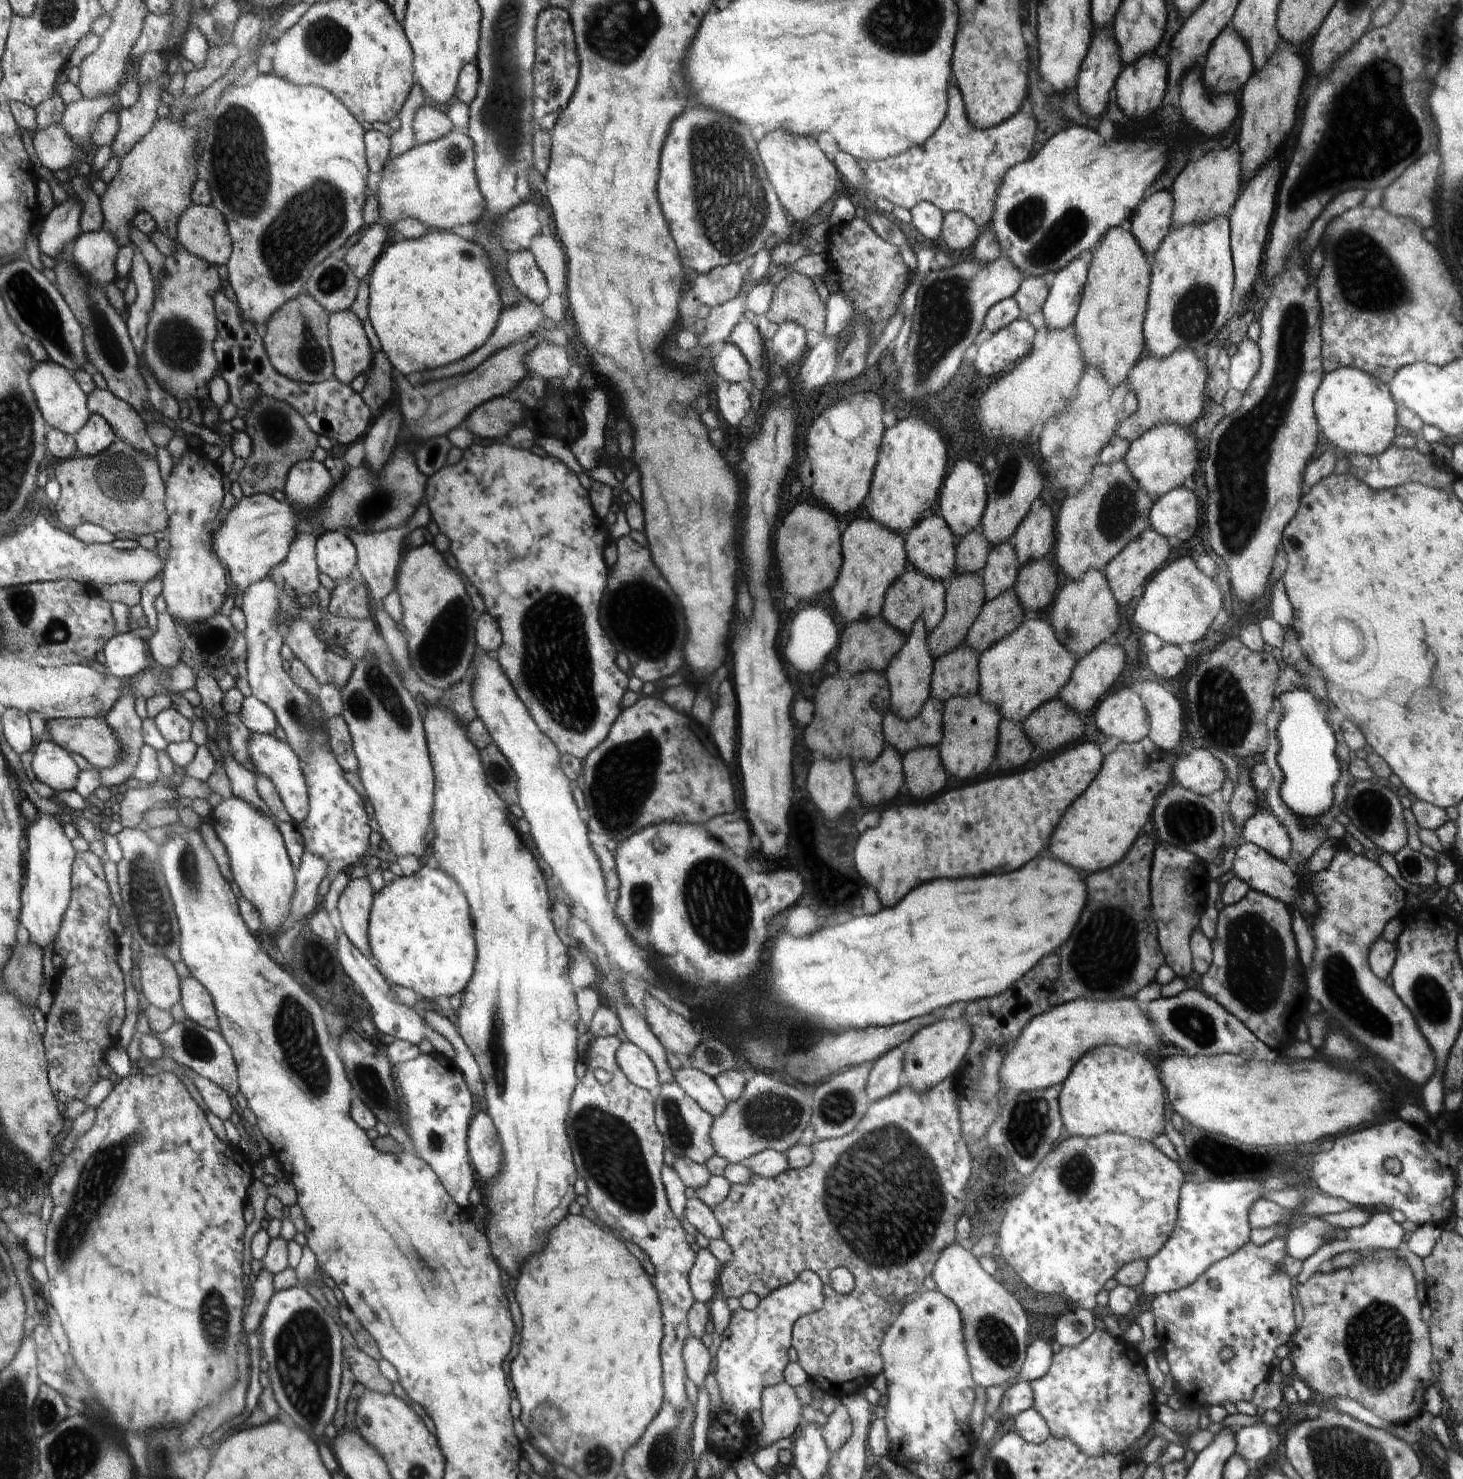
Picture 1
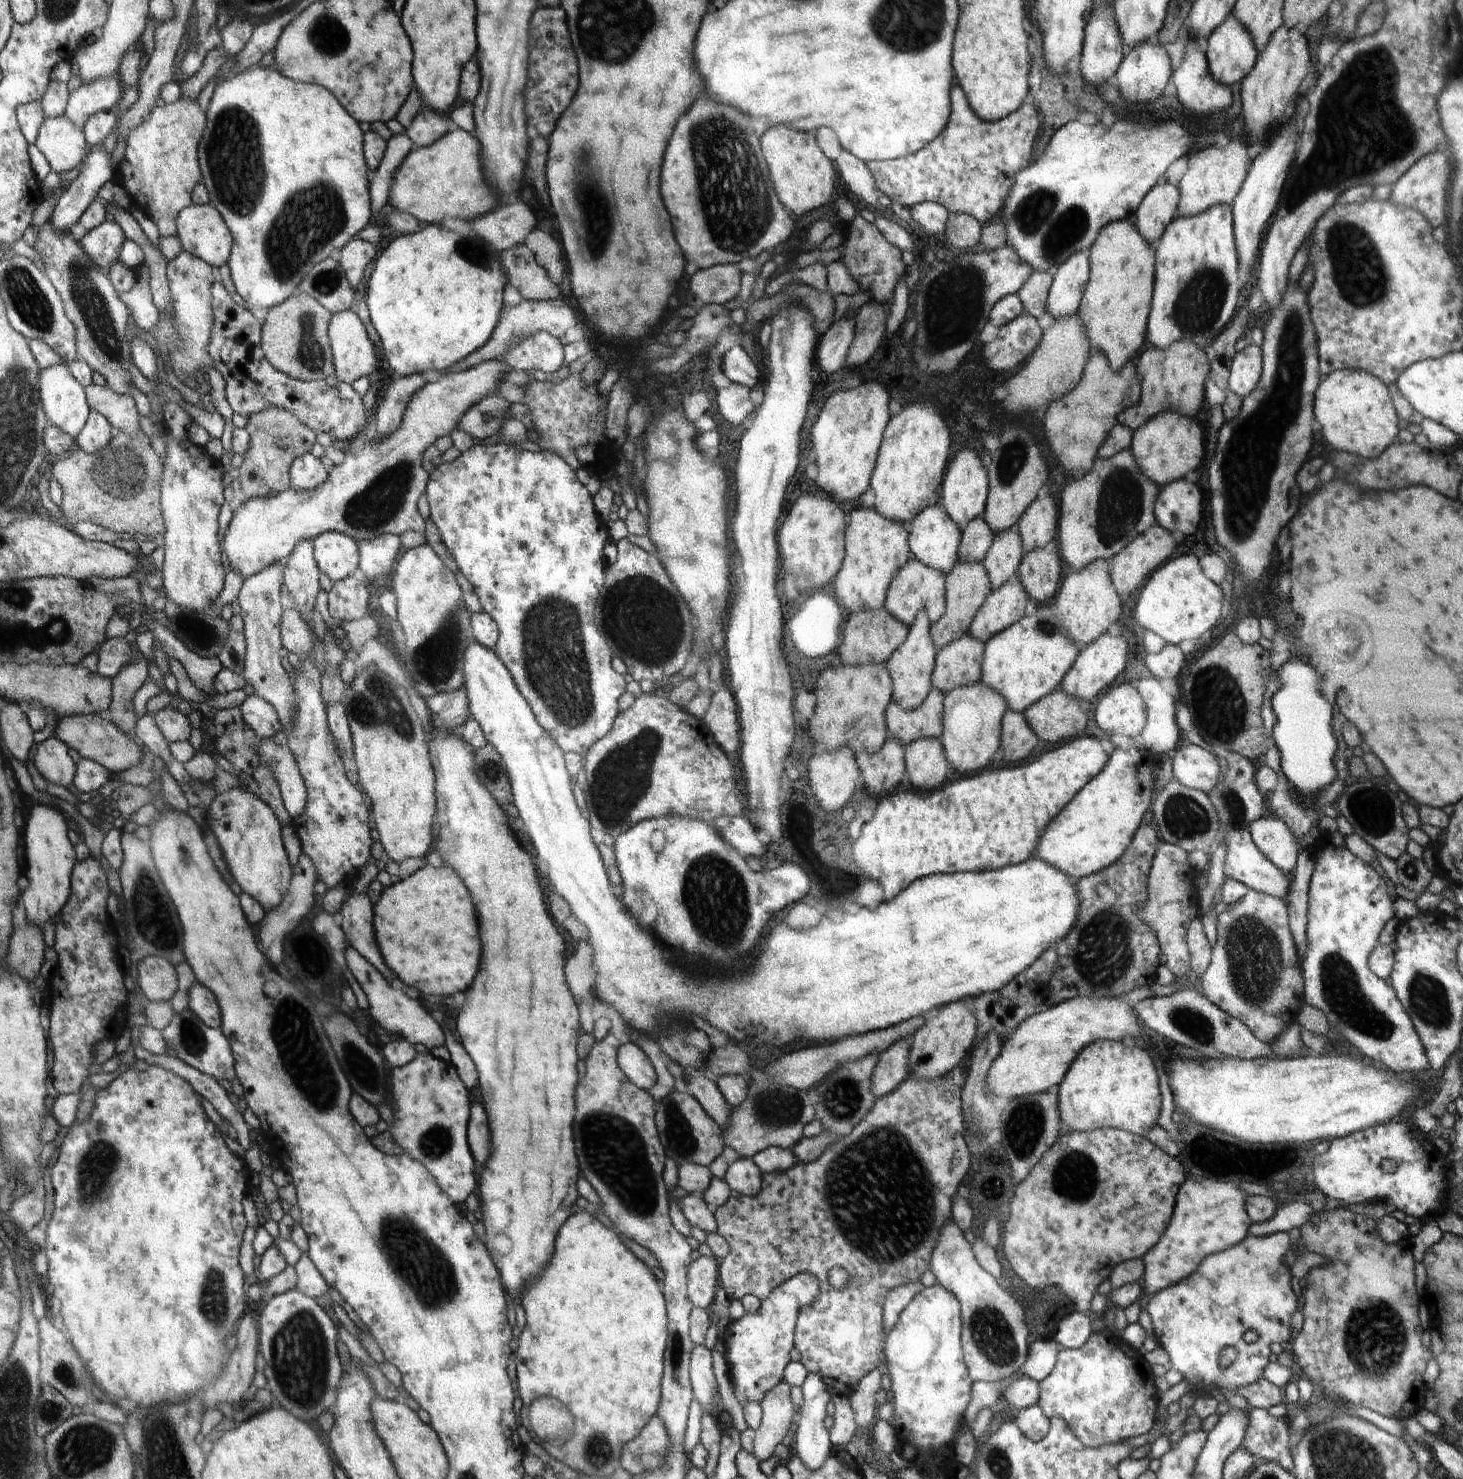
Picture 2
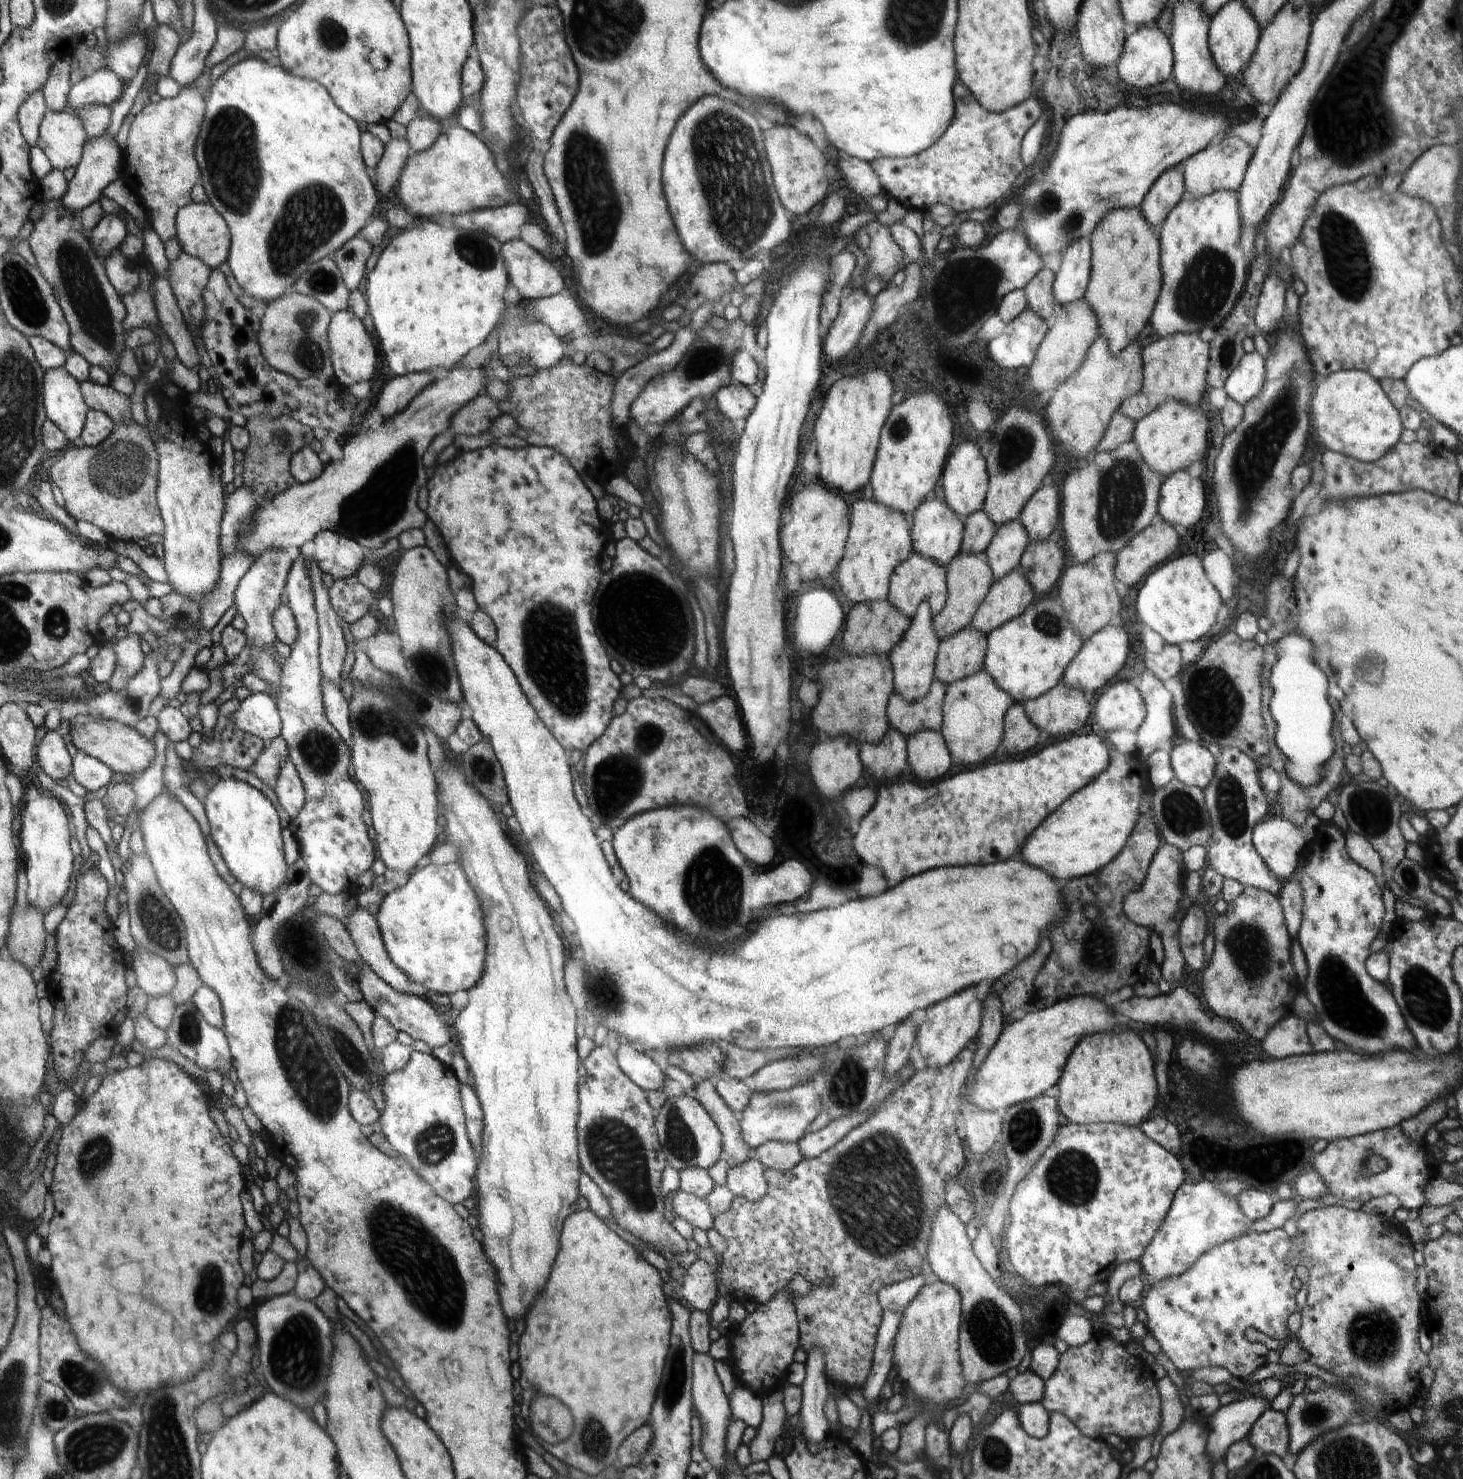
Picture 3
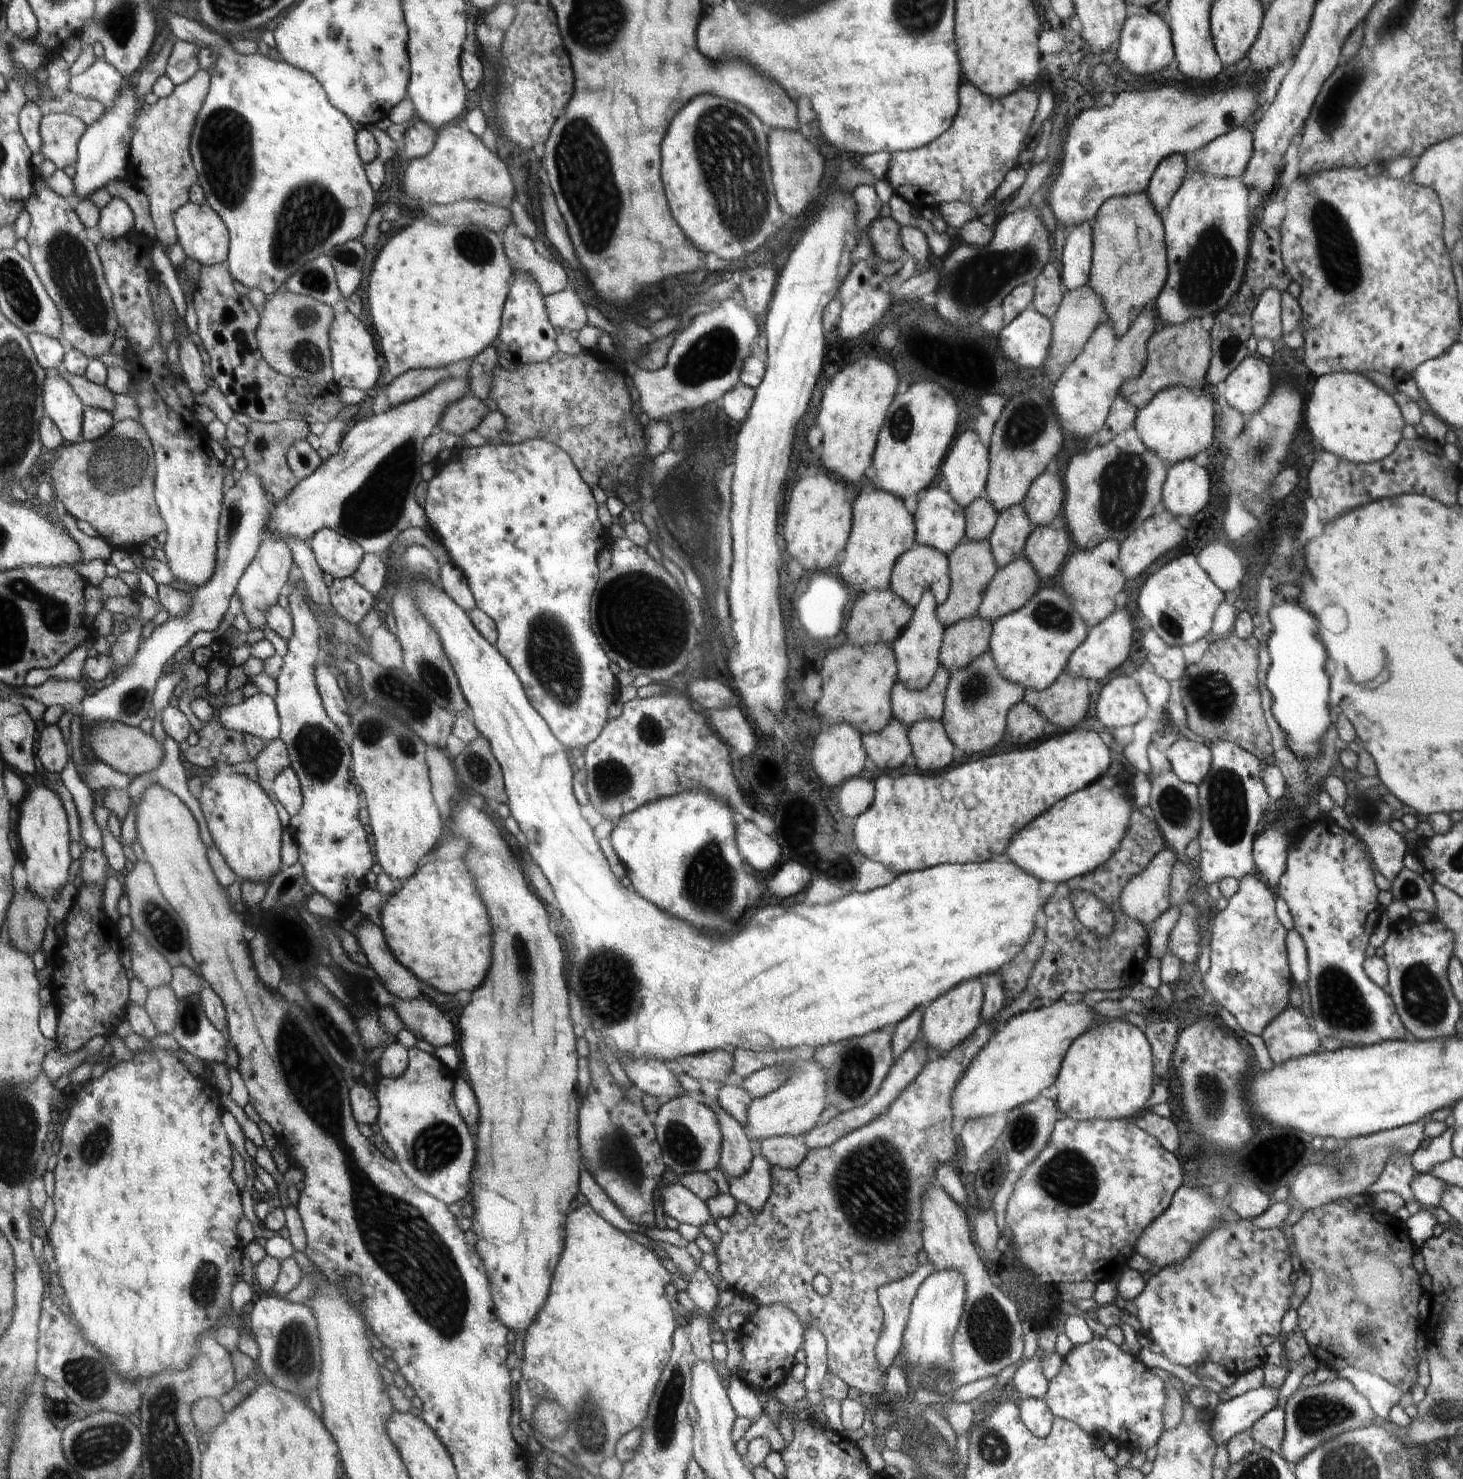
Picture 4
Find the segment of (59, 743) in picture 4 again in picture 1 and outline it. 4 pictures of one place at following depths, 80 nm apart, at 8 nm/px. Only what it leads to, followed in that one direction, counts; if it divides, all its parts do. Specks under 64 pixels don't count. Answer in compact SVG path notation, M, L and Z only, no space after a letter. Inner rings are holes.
M52 740L40 743L35 749L33 759L33 770L36 778L46 784L49 788L52 787L57 791L76 791L78 788L78 762L72 759L70 751L67 751L63 746L57 745Z

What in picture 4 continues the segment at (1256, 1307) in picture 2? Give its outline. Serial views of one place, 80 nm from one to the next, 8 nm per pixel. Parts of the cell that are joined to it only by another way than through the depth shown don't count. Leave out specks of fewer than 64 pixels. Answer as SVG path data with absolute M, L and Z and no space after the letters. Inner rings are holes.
M1239 1219L1238 1221L1230 1222L1223 1221L1211 1229L1211 1232L1203 1238L1203 1241L1194 1249L1194 1252L1179 1265L1172 1265L1164 1267L1148 1280L1145 1284L1144 1290L1134 1299L1136 1308L1138 1308L1138 1320L1142 1325L1141 1333L1146 1338L1150 1338L1153 1342L1160 1345L1162 1348L1163 1356L1168 1358L1172 1364L1178 1366L1186 1366L1194 1369L1202 1363L1210 1362L1217 1363L1224 1370L1240 1376L1254 1368L1267 1363L1266 1349L1262 1347L1259 1336L1266 1334L1273 1339L1282 1339L1282 1329L1280 1323L1286 1311L1291 1308L1291 1298L1293 1297L1293 1284L1290 1281L1290 1274L1292 1274L1292 1263L1290 1256L1290 1248L1288 1242L1284 1237L1284 1232L1280 1229L1259 1229L1254 1226L1251 1219Z

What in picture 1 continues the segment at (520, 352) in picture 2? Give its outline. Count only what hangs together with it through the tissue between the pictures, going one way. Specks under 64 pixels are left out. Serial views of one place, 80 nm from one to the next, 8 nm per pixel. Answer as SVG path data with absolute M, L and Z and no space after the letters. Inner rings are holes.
M540 341L525 357L528 373L541 378L566 378L571 362L557 344Z

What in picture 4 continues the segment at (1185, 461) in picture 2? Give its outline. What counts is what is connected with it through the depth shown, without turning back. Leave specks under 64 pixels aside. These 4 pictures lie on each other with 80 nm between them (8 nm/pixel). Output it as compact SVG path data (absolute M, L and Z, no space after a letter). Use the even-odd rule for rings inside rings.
M1170 386L1156 392L1144 408L1138 408L1135 417L1136 433L1150 452L1158 454L1167 466L1182 460L1196 458L1214 441L1215 411L1214 399L1203 390Z

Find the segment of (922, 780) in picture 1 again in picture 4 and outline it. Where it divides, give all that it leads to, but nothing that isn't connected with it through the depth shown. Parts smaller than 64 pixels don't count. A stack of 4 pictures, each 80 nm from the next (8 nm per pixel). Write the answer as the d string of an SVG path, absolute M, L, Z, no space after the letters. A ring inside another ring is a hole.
M942 720L913 724L909 730L909 739L910 744L913 744L914 770L935 773L952 764L954 744L949 739Z

